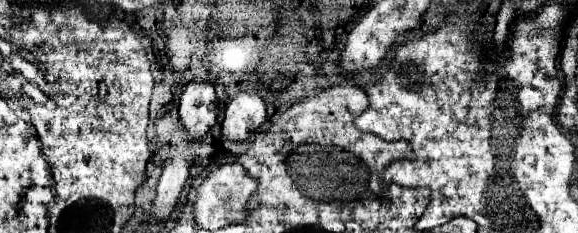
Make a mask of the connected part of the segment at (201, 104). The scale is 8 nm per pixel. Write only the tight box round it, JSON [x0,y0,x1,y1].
[179,82,219,142]

